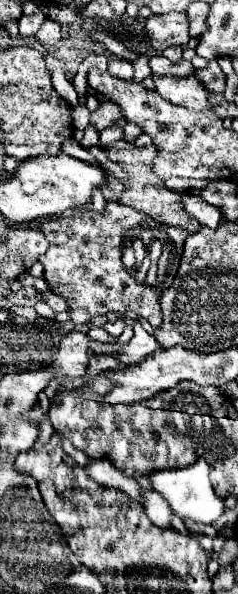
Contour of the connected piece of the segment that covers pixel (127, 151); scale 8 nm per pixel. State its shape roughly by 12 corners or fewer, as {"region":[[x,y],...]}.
{"region":[[128,141],[102,147],[126,171],[128,187],[118,201],[156,223],[200,229],[182,197],[152,171],[154,145]]}

